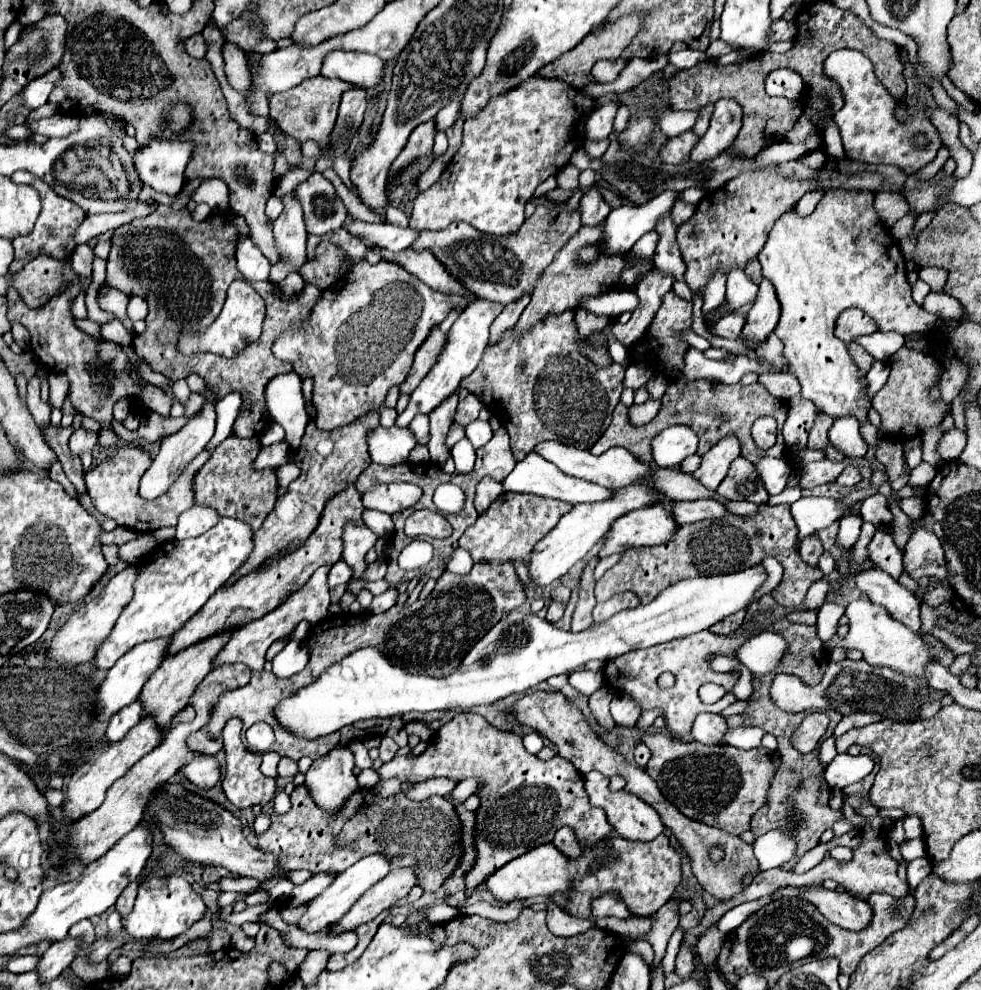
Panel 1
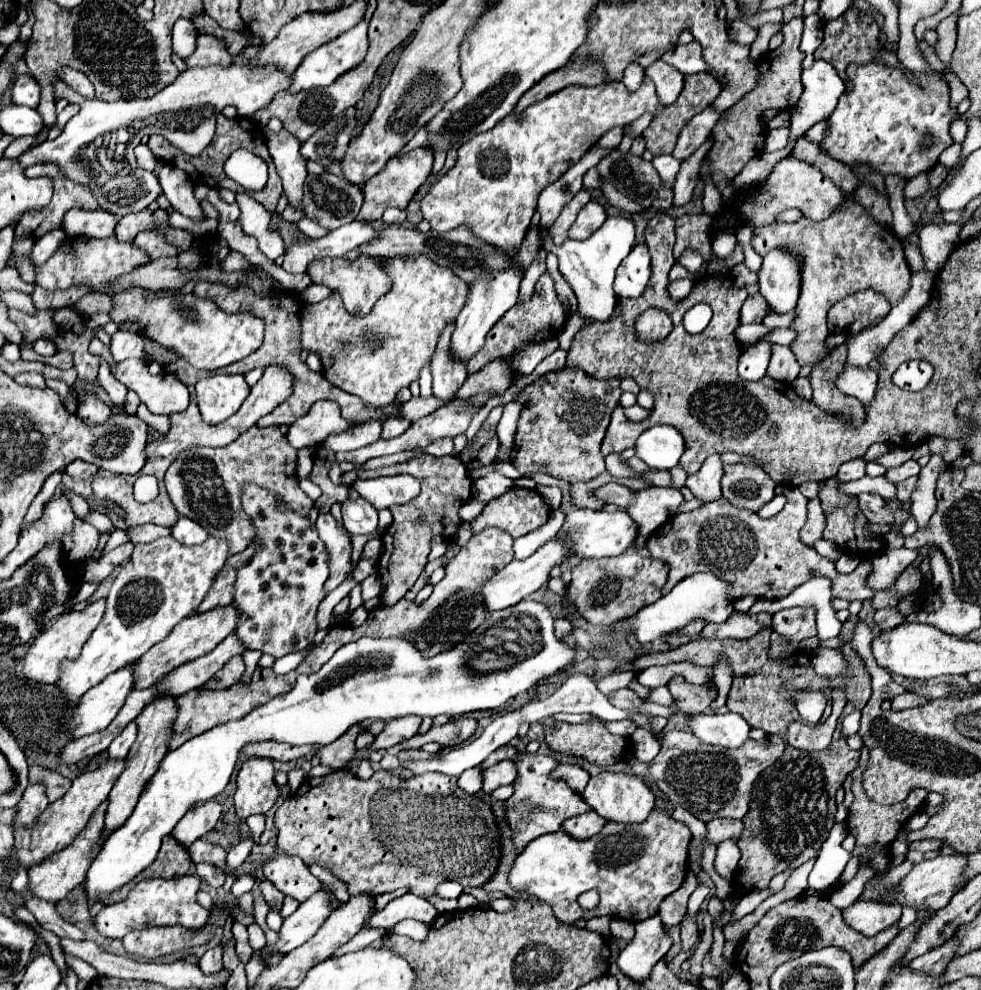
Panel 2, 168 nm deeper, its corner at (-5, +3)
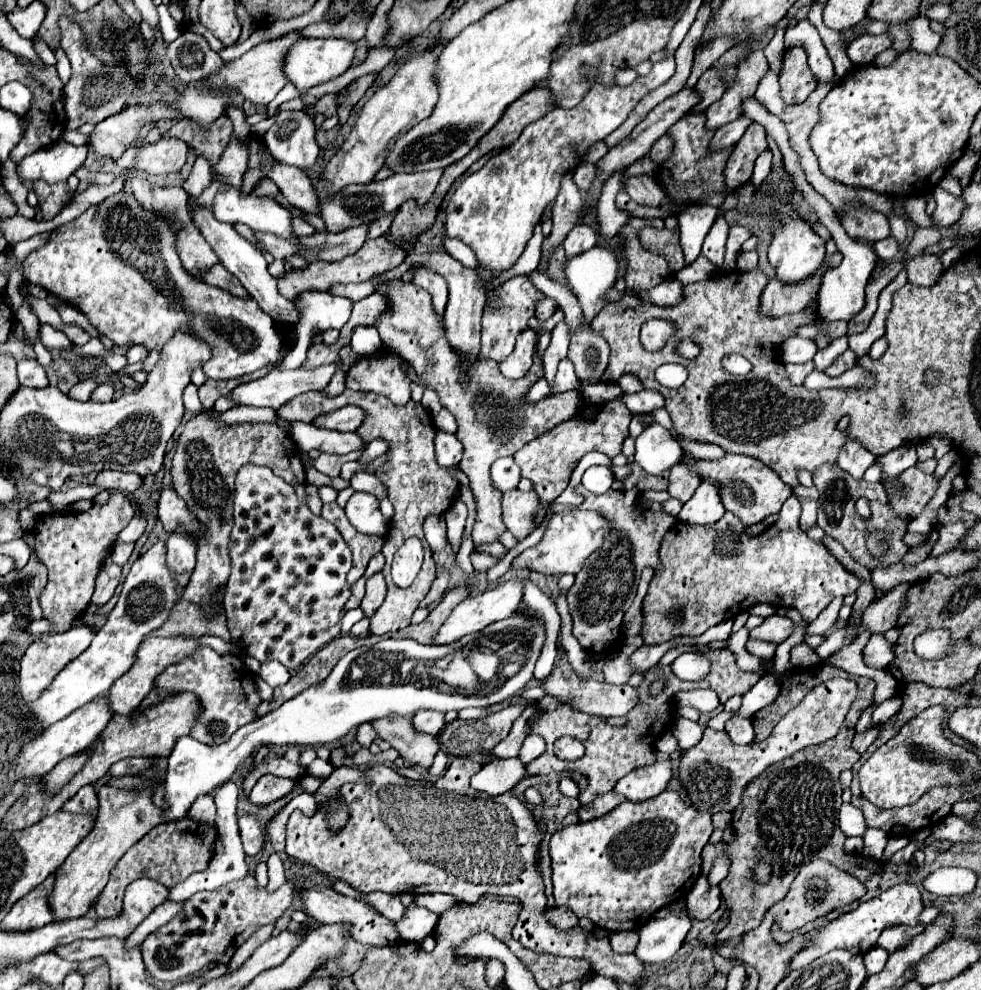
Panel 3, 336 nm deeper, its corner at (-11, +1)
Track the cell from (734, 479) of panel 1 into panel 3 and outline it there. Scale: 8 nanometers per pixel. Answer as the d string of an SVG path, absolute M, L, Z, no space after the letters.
M726 455L720 461L690 461L692 469L708 481L716 481L720 483L720 497L722 497L722 505L726 507L726 511L732 511L734 515L738 515L744 525L754 525L760 523L762 519L766 519L768 515L774 515L780 511L782 503L792 495L792 489L770 469L770 467L762 467L764 463L760 463L754 457L746 457L746 455Z

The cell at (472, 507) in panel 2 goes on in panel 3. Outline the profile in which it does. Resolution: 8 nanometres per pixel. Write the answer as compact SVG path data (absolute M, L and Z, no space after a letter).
M456 499L454 505L444 513L444 519L446 519L446 525L448 525L448 541L454 549L454 553L458 551L458 543L460 543L462 533L464 533L466 517L468 517L468 507L460 499Z

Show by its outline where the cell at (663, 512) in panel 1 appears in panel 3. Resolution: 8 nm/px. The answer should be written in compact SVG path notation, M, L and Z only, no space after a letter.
M570 509L562 513L554 513L548 529L542 537L542 541L524 553L520 553L512 567L514 569L530 569L530 571L540 571L544 575L554 575L554 573L578 573L594 551L598 551L606 539L606 535L612 533L612 523L608 523L600 513L596 511L580 511L580 509Z

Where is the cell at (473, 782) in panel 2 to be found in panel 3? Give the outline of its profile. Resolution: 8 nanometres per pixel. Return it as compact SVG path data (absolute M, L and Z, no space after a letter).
M518 757L494 759L494 761L482 765L482 769L472 775L470 785L476 791L484 791L488 795L500 795L500 793L510 791L524 777L526 777L524 763Z

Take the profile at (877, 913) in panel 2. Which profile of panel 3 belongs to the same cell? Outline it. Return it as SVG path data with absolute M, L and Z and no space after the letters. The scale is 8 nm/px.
M900 925L900 927L886 927L882 931L880 939L878 939L878 945L892 953L898 947L906 945L914 935L918 935L922 931L924 931L924 925L918 925L918 927L904 927L904 925Z

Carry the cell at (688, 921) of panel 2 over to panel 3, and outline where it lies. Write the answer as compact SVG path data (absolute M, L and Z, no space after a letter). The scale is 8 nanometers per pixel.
M702 875L692 891L686 895L688 909L692 911L692 919L708 919L718 907L720 907L720 889L718 887L708 887L706 877Z

